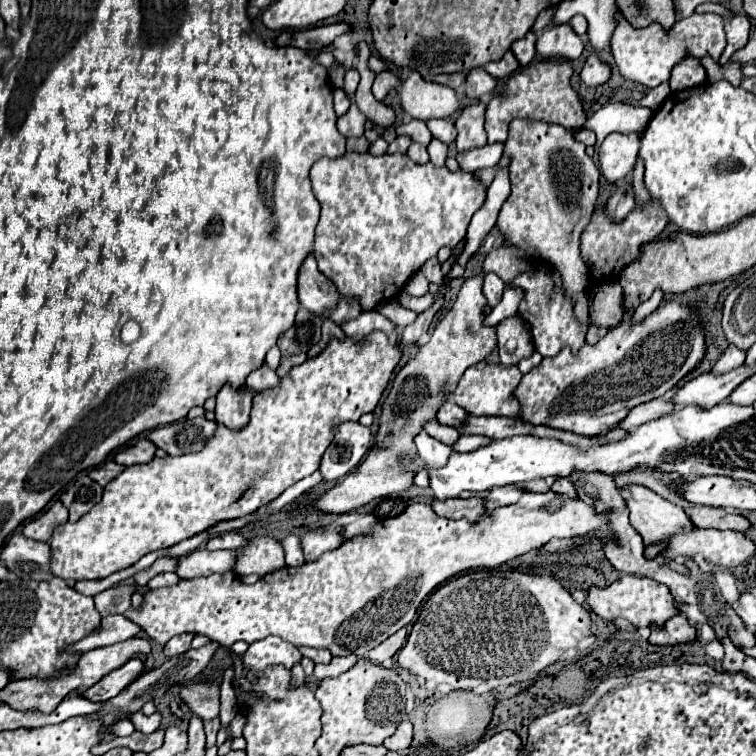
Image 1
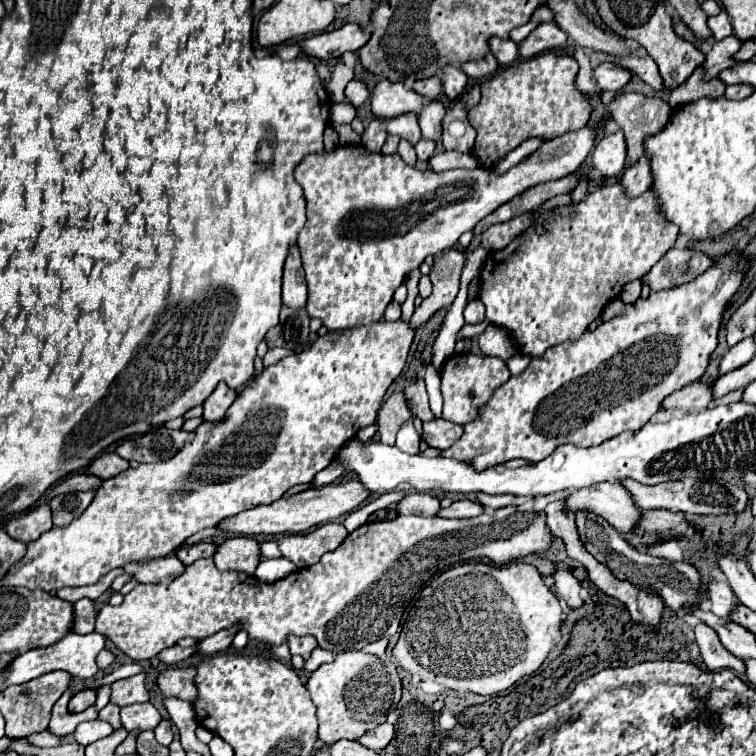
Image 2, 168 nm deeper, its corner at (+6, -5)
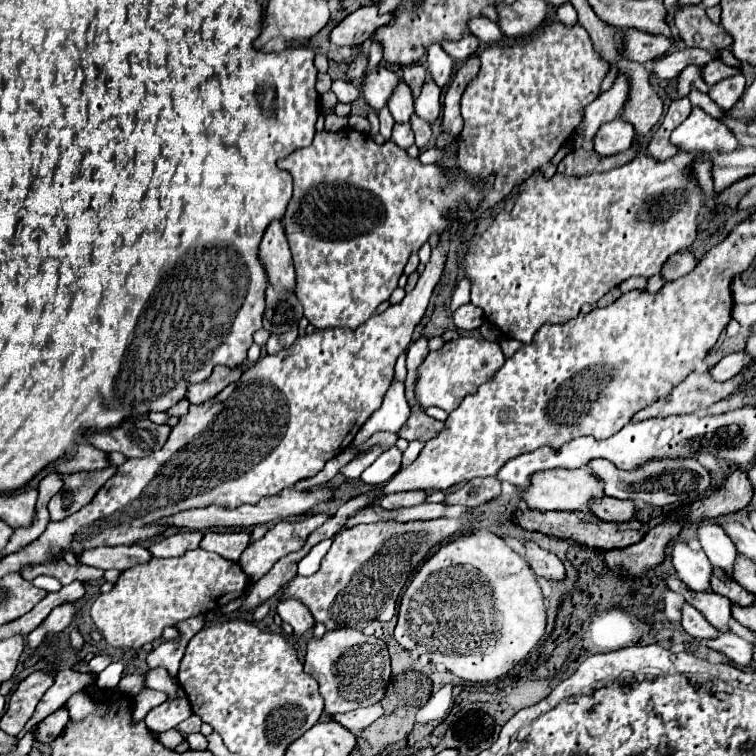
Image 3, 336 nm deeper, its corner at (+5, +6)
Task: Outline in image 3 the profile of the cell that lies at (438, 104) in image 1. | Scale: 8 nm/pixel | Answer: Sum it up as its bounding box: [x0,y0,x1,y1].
[361,66,399,110]

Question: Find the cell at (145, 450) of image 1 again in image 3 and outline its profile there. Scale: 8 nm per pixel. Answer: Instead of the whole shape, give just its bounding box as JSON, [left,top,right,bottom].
[55,442,109,472]

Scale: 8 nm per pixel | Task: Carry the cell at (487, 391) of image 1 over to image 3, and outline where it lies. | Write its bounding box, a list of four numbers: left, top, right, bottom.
[415,338,505,412]

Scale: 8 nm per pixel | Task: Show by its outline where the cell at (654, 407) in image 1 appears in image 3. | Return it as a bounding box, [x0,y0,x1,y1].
[711,352,755,382]

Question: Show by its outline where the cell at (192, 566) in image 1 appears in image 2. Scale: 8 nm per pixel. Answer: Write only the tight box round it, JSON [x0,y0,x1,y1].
[124,555,186,583]

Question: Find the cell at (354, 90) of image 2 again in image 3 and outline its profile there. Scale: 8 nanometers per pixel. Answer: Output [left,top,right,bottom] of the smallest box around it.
[331,80,359,104]

